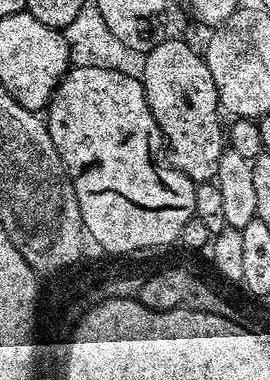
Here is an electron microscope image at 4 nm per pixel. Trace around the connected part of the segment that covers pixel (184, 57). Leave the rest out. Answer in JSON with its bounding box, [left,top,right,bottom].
[142,36,226,184]

